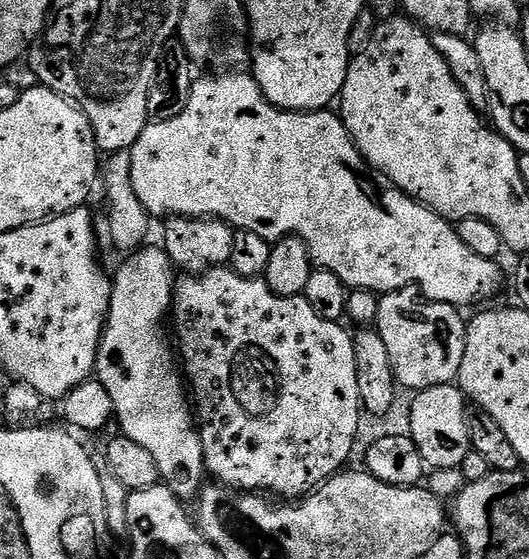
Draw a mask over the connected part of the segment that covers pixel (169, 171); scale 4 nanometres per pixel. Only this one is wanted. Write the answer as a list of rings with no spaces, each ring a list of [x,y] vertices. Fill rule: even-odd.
[[[232,71],[218,75],[203,75],[203,78],[192,80],[189,91],[189,103],[185,103],[185,111],[168,121],[151,121],[141,131],[137,143],[129,150],[131,154],[131,182],[133,191],[137,191],[137,199],[147,208],[155,219],[168,217],[205,217],[224,221],[226,225],[238,231],[253,231],[253,235],[261,235],[261,239],[269,242],[279,241],[282,237],[300,237],[307,244],[307,253],[312,262],[320,269],[331,269],[347,284],[348,290],[367,290],[382,295],[398,289],[416,288],[429,301],[440,301],[446,305],[464,307],[474,301],[483,301],[491,297],[503,285],[503,269],[496,259],[484,259],[476,255],[461,243],[461,235],[457,235],[455,225],[446,221],[441,215],[425,205],[420,205],[409,195],[405,195],[387,177],[378,176],[368,165],[367,160],[359,154],[349,131],[343,125],[343,118],[335,111],[318,113],[292,113],[289,109],[278,109],[271,105],[255,81],[247,71]]]

